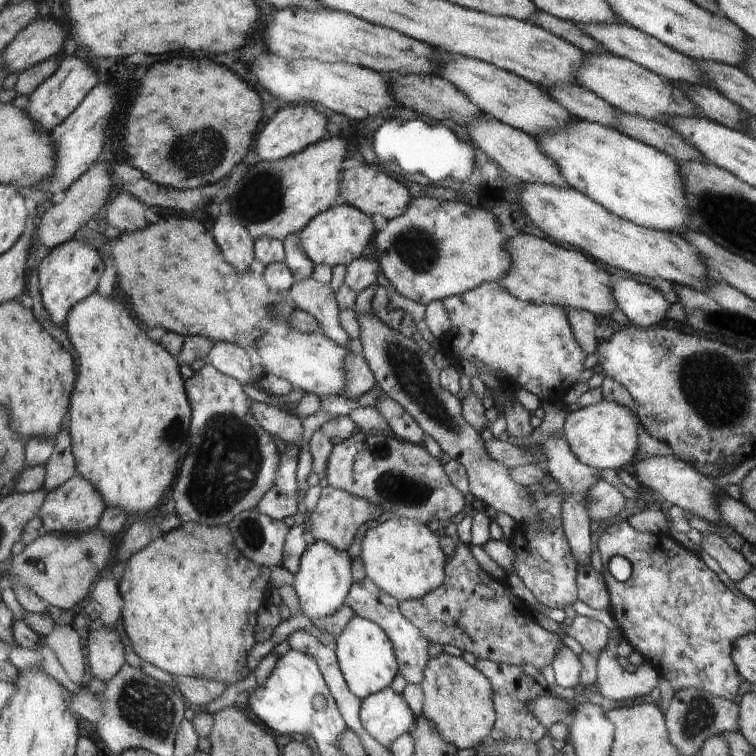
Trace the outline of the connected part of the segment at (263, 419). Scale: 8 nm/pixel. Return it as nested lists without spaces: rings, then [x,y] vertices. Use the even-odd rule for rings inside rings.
[[[253,402],[253,415],[272,436],[290,445],[302,446],[303,427],[295,414],[266,403]]]

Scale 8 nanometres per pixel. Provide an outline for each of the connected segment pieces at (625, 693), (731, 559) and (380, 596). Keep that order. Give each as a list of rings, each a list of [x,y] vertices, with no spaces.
[[[605,649],[597,656],[597,687],[602,696],[616,702],[650,694],[657,686],[659,674],[648,664],[638,666],[634,673],[624,669],[615,654]]]
[[[703,535],[703,542],[700,546],[718,562],[720,568],[728,574],[731,580],[743,579],[749,572],[752,572],[753,566],[746,561],[741,551],[732,549],[719,536]]]
[[[364,578],[352,585],[350,595],[347,596],[350,608],[359,617],[374,621],[379,624],[392,640],[396,648],[396,658],[399,663],[399,673],[409,684],[421,684],[424,678],[424,669],[430,660],[428,646],[430,641],[422,634],[422,631],[412,624],[399,610],[399,600],[378,588],[374,582]]]

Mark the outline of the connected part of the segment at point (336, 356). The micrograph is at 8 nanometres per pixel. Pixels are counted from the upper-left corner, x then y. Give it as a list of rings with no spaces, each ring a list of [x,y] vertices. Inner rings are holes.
[[[290,331],[283,337],[263,335],[254,347],[262,359],[261,365],[267,373],[286,379],[294,388],[302,388],[307,393],[326,396],[341,396],[347,386],[347,372],[343,367],[349,358],[349,346],[338,344],[330,337],[318,333]]]

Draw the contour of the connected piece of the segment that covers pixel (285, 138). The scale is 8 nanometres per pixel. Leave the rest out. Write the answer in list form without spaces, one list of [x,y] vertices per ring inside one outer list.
[[[294,104],[286,106],[276,112],[276,116],[264,126],[264,132],[260,132],[260,144],[258,144],[258,154],[262,160],[278,160],[296,153],[302,152],[306,146],[318,142],[322,138],[322,132],[326,136],[326,116],[314,110],[310,104]]]

